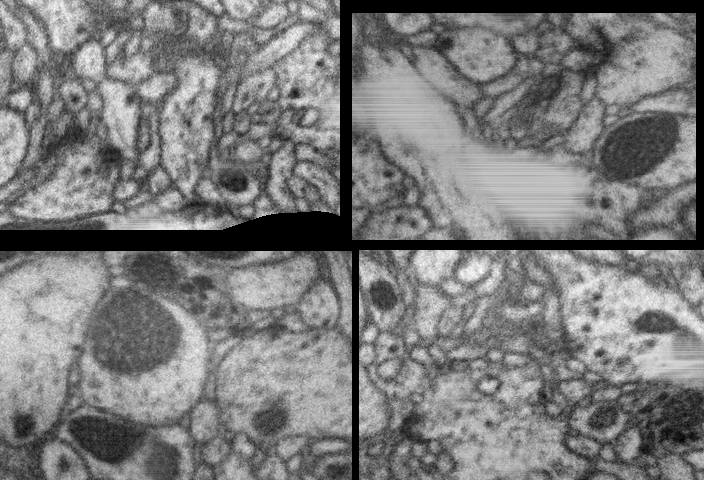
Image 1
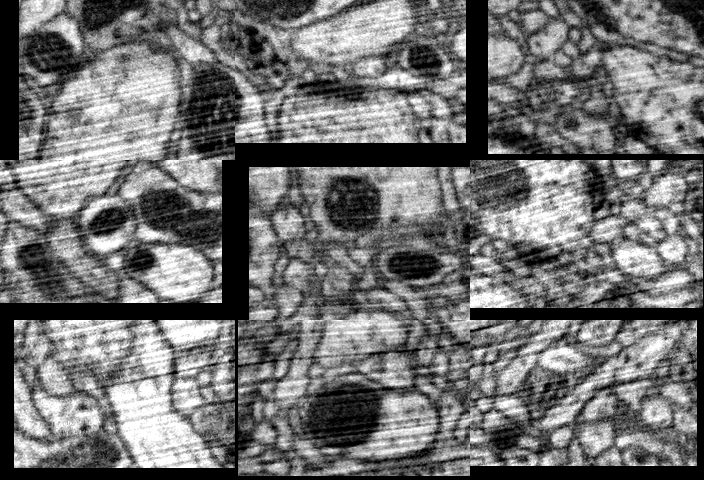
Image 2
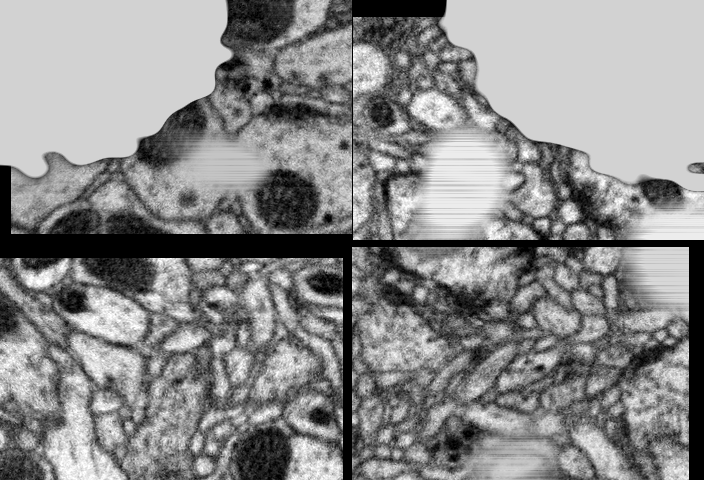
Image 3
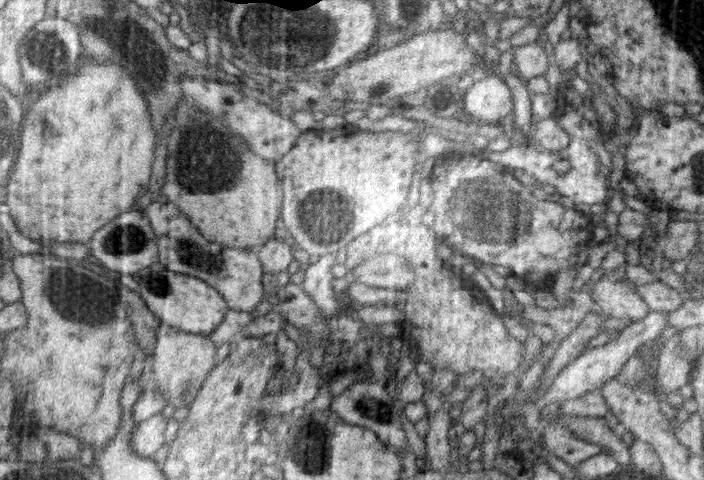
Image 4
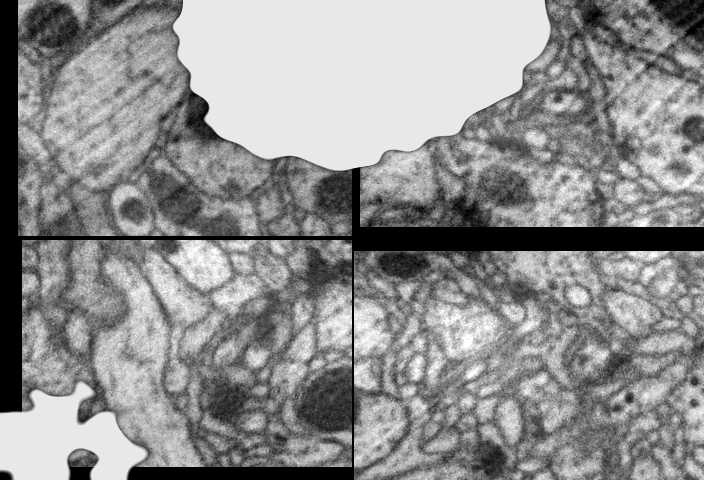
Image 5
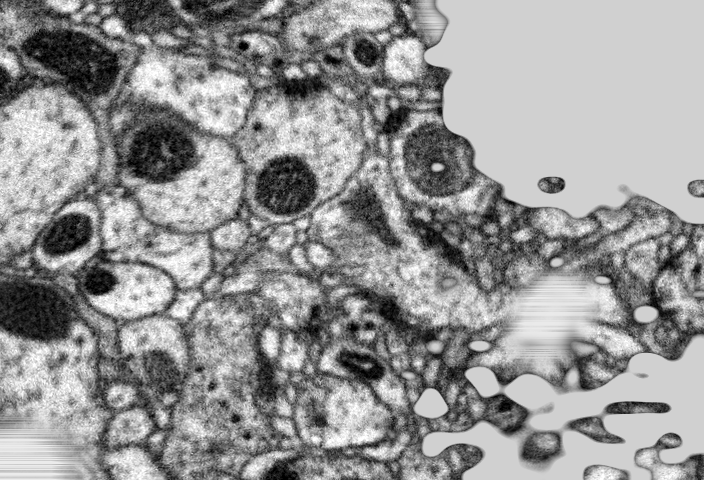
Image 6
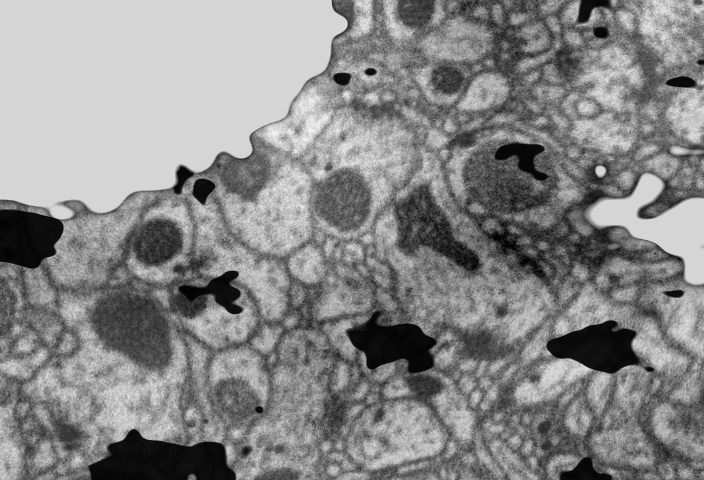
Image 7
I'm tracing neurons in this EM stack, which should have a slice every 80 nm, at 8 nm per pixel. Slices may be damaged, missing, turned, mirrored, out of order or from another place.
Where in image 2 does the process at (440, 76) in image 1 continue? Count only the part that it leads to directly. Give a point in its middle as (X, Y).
(188, 326)

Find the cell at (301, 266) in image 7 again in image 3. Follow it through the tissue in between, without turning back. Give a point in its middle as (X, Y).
(225, 229)

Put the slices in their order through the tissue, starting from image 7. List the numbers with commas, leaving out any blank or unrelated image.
7, 6, 4, 3, 2, 5, 1

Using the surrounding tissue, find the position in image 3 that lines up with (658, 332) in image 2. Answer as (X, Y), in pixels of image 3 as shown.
(586, 394)

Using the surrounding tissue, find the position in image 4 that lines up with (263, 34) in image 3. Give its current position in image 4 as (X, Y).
(297, 61)

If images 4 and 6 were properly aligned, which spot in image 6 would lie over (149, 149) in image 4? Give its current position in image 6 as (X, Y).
(95, 139)

